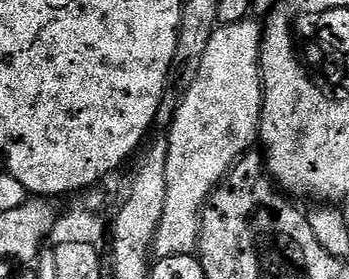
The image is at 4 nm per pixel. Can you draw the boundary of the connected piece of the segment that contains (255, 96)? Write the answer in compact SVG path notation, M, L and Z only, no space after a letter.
M248 17L215 28L213 37L209 37L209 45L201 57L201 67L196 80L187 87L175 116L170 121L171 132L165 136L165 209L160 221L163 224L163 235L167 235L167 243L175 243L175 235L179 235L179 243L191 243L191 239L199 242L199 216L203 213L204 203L215 192L215 188L227 176L228 171L238 163L239 158L254 148L251 146L256 146L259 118L263 112L263 74L259 68L263 28L253 20L254 18Z

